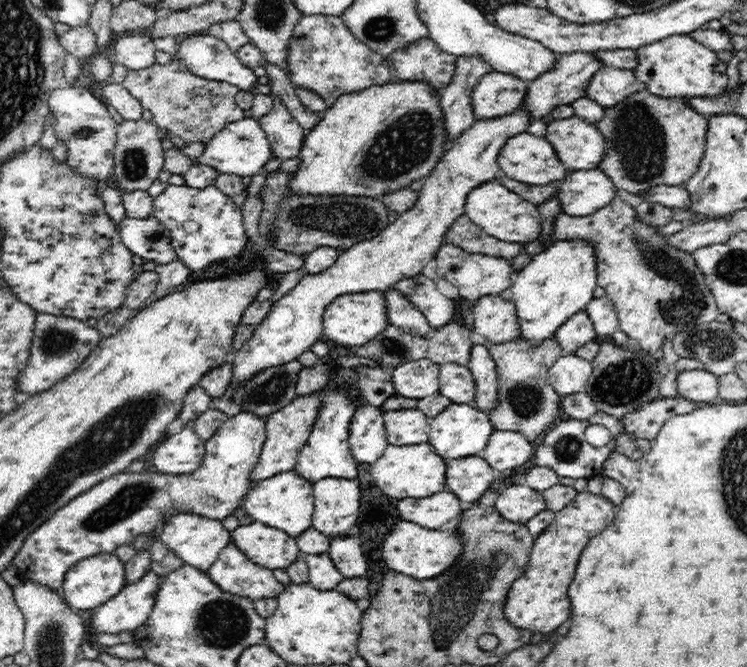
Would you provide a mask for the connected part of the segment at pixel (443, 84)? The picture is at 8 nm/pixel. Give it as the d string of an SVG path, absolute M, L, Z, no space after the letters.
M429 38L392 52L387 58L400 81L428 83L434 91L444 91L455 76L456 57L444 53Z

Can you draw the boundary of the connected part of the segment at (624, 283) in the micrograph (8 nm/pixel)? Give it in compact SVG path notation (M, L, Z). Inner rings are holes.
M616 196L604 208L588 216L572 216L562 211L553 222L553 237L556 240L578 240L581 238L594 244L597 264L597 286L605 291L617 310L619 326L628 336L638 340L637 349L650 354L662 370L666 365L662 357L665 336L672 336L694 325L708 323L720 314L716 299L708 289L703 274L695 263L691 252L668 246L667 237L656 233L656 226L648 226L636 214L635 208L626 200Z

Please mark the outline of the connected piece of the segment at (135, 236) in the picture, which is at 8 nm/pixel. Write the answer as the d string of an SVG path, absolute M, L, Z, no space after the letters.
M153 214L148 218L125 216L117 226L122 242L133 255L156 265L168 264L176 259L169 230Z

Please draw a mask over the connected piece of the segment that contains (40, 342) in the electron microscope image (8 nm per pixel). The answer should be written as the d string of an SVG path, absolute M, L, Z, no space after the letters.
M36 311L34 320L34 336L30 346L30 358L24 370L18 374L16 387L20 392L35 395L36 393L52 388L54 384L78 370L78 366L88 358L88 354L96 348L102 336L98 329L85 324L85 321L54 314Z

